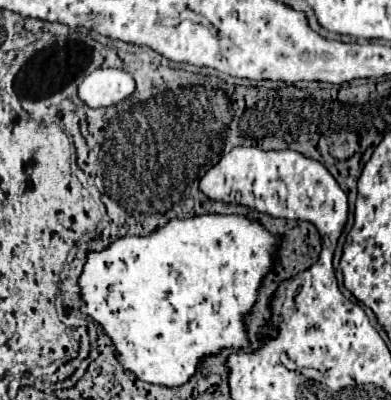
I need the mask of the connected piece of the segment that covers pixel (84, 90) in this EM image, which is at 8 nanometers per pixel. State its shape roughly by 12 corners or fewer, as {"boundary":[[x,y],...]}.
{"boundary":[[117,68],[95,70],[79,86],[89,108],[107,108],[135,92]]}

